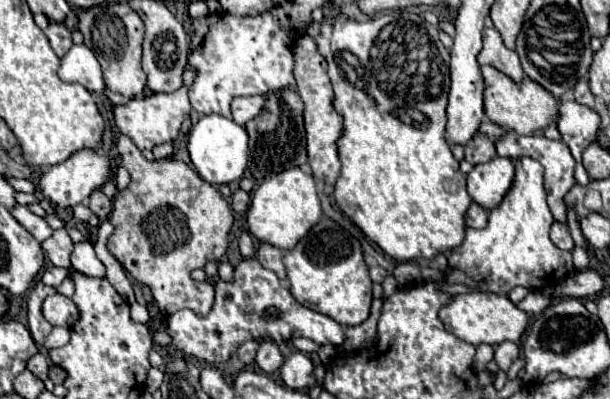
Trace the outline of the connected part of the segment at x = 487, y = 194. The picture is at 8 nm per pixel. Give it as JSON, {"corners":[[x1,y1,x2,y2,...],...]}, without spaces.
{"corners":[[495,156,485,164,473,166,467,174,469,196,483,208,491,210,503,202,515,180,515,166,509,158]]}

